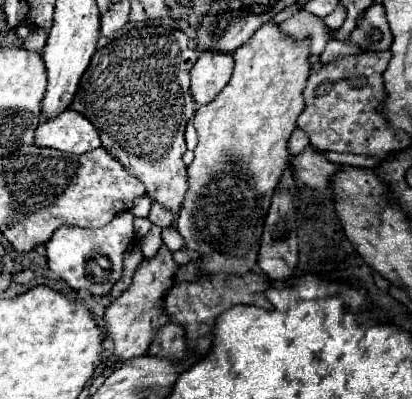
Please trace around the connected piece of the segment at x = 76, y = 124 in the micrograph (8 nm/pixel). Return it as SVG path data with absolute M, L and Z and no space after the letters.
M65 110L59 116L49 118L37 126L35 144L41 148L85 154L101 146L101 140L99 132L87 118L75 114L73 110Z

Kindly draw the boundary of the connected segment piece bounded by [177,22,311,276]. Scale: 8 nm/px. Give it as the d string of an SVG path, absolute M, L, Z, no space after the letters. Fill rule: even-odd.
M267 22L233 54L233 76L223 92L211 104L195 112L193 122L199 144L195 148L195 160L187 168L189 188L177 214L177 230L185 238L185 248L197 248L197 252L203 254L197 266L205 276L221 272L245 274L257 264L257 248L261 244L261 232L271 206L271 196L291 156L287 140L297 126L297 116L305 108L303 90L311 72L309 56L309 40L291 40L291 36L285 36L279 30L279 24ZM229 156L233 162L227 170L223 170Z

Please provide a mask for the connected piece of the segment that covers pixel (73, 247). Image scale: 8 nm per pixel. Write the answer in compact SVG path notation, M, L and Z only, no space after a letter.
M121 212L121 216L115 216L113 222L95 230L65 226L65 228L59 228L47 242L49 268L55 274L59 274L71 288L87 290L95 296L103 296L121 278L123 254L131 242L133 242L133 214L131 212Z

